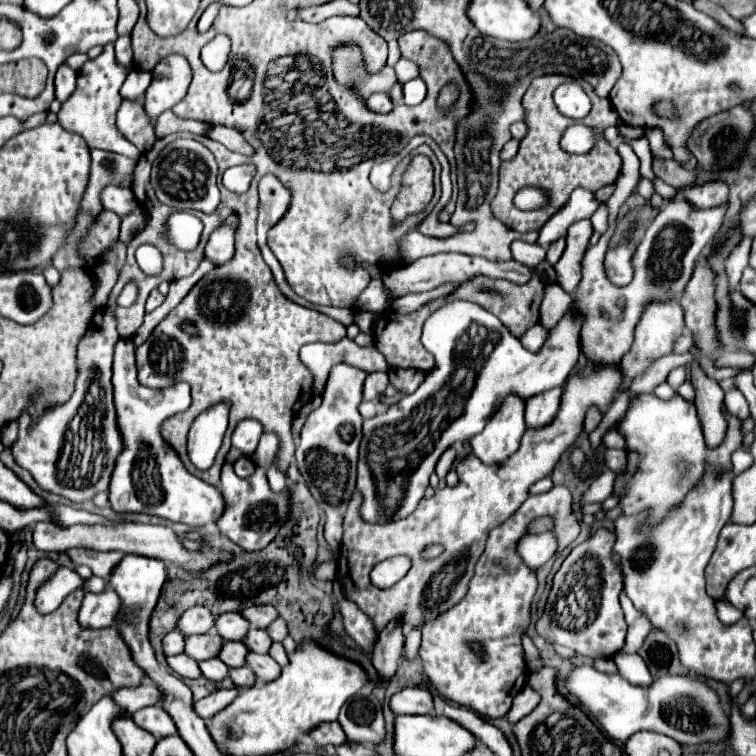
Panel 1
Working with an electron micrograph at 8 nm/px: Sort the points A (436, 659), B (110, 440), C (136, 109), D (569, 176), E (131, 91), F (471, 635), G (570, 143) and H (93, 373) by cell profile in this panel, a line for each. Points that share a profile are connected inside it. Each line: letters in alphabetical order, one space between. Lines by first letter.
A F
B H
C
D
E
G

